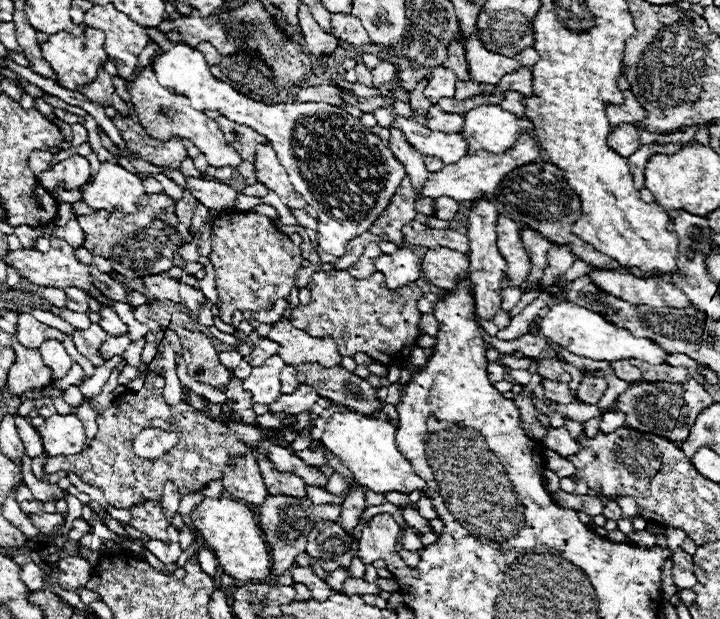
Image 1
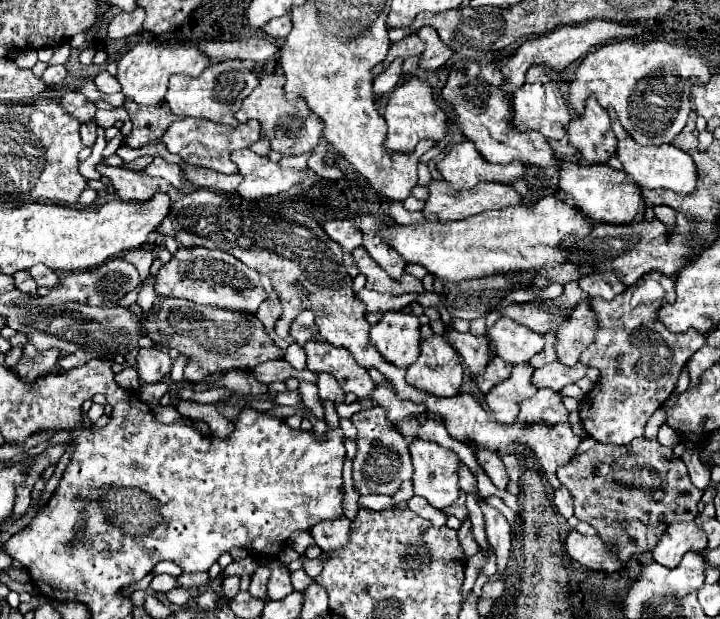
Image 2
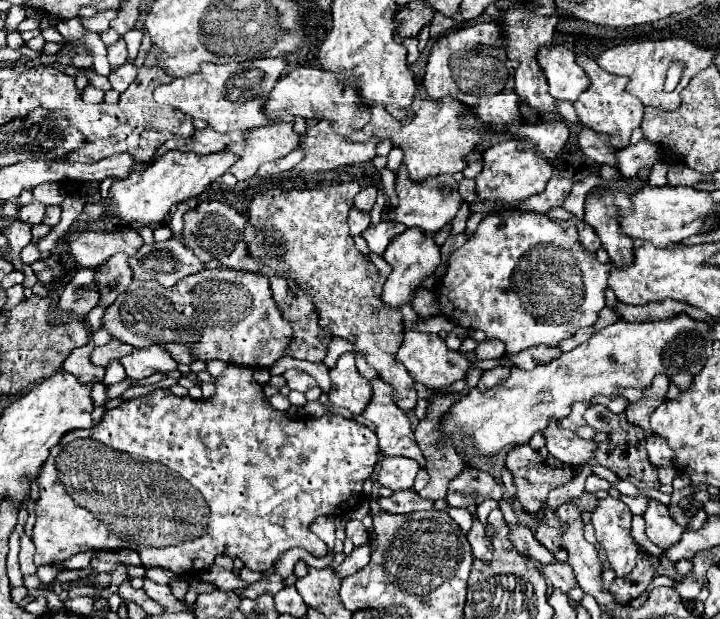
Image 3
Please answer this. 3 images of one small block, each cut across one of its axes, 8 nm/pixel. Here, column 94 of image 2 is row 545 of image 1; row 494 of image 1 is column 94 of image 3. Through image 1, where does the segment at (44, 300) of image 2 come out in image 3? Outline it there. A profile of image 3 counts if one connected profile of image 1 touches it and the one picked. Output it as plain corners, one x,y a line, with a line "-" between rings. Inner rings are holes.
122,252
114,254
106,264
96,268
94,282
96,282
96,288
100,292
98,304
104,308
114,304
118,294
126,292
126,288
132,282
132,268
128,264
128,256

